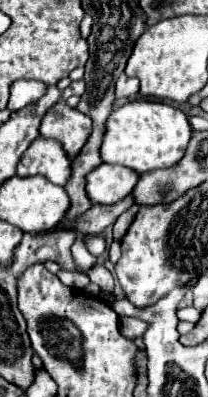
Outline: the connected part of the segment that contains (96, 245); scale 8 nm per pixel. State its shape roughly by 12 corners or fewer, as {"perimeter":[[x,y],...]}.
{"perimeter":[[84,235],[88,251],[94,257],[106,251],[106,241],[100,235]]}

